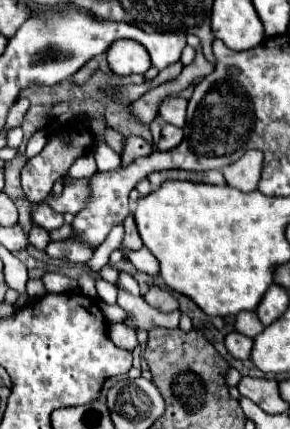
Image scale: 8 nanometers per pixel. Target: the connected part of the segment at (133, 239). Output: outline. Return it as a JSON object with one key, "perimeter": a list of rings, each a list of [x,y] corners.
{"perimeter":[[[132,215],[124,221],[124,239],[122,239],[122,247],[120,249],[124,253],[124,261],[128,261],[128,253],[130,251],[142,249],[142,241],[140,241],[140,235],[138,235],[138,229],[136,229],[136,223],[134,223]]]}

